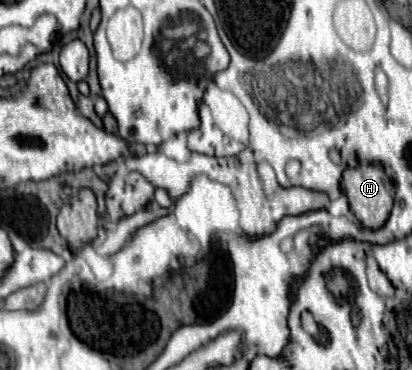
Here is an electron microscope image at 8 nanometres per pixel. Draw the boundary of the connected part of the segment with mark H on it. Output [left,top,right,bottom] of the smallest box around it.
[343,164,393,228]

